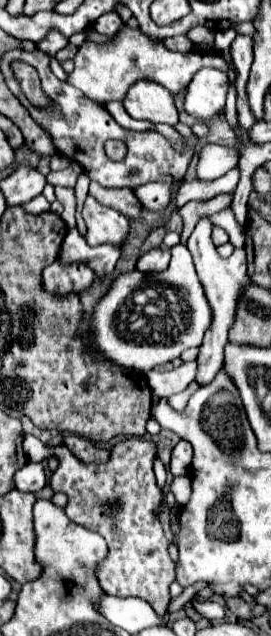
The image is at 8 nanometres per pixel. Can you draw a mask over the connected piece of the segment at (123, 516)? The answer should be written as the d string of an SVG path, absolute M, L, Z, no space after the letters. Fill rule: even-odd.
M31 434L25 435L23 449L32 462L50 457L60 461L50 477L50 487L68 495L66 515L106 539L108 557L102 561L102 569L98 569L104 593L114 597L140 597L152 605L158 617L164 617L170 603L168 587L174 581L174 561L168 555L168 539L156 515L162 503L162 489L156 485L152 471L156 457L154 443L138 437L124 439L112 447L106 463L82 463L64 443L49 447ZM52 481L62 481L62 485Z

